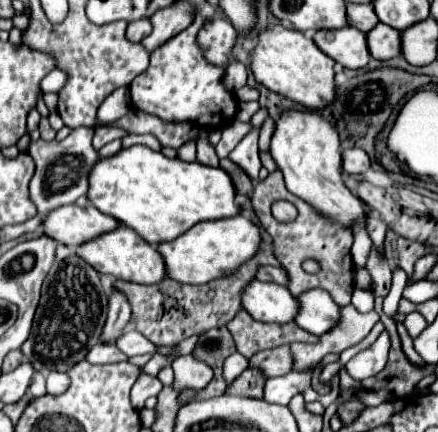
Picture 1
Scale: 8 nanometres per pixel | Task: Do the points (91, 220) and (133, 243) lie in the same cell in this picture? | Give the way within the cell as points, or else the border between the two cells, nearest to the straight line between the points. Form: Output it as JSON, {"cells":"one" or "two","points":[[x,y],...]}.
{"cells":"two","points":[[74,250],[84,245],[85,242],[96,240],[101,234],[104,235],[104,233],[109,233],[111,230],[119,229],[121,225]]}

